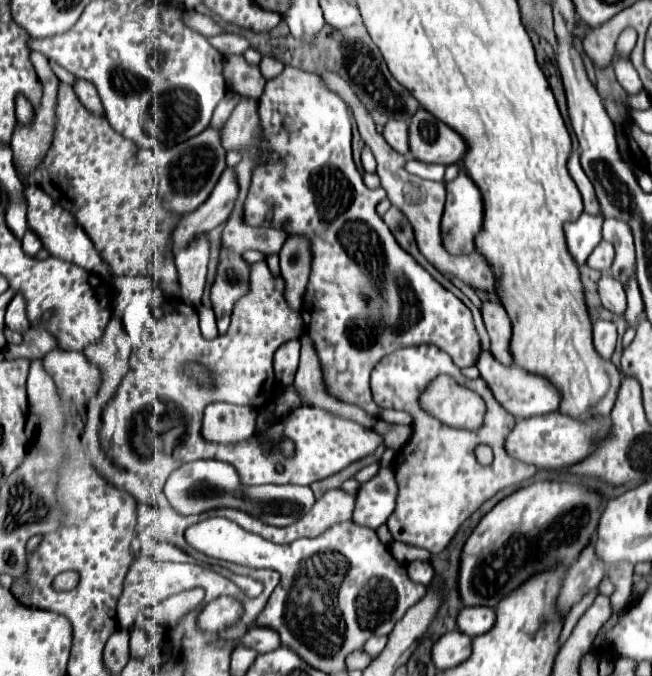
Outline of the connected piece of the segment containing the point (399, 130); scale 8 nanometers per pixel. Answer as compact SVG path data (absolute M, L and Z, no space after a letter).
M388 120L384 126L382 136L386 138L386 142L400 152L402 156L410 156L408 150L408 124L404 120Z

